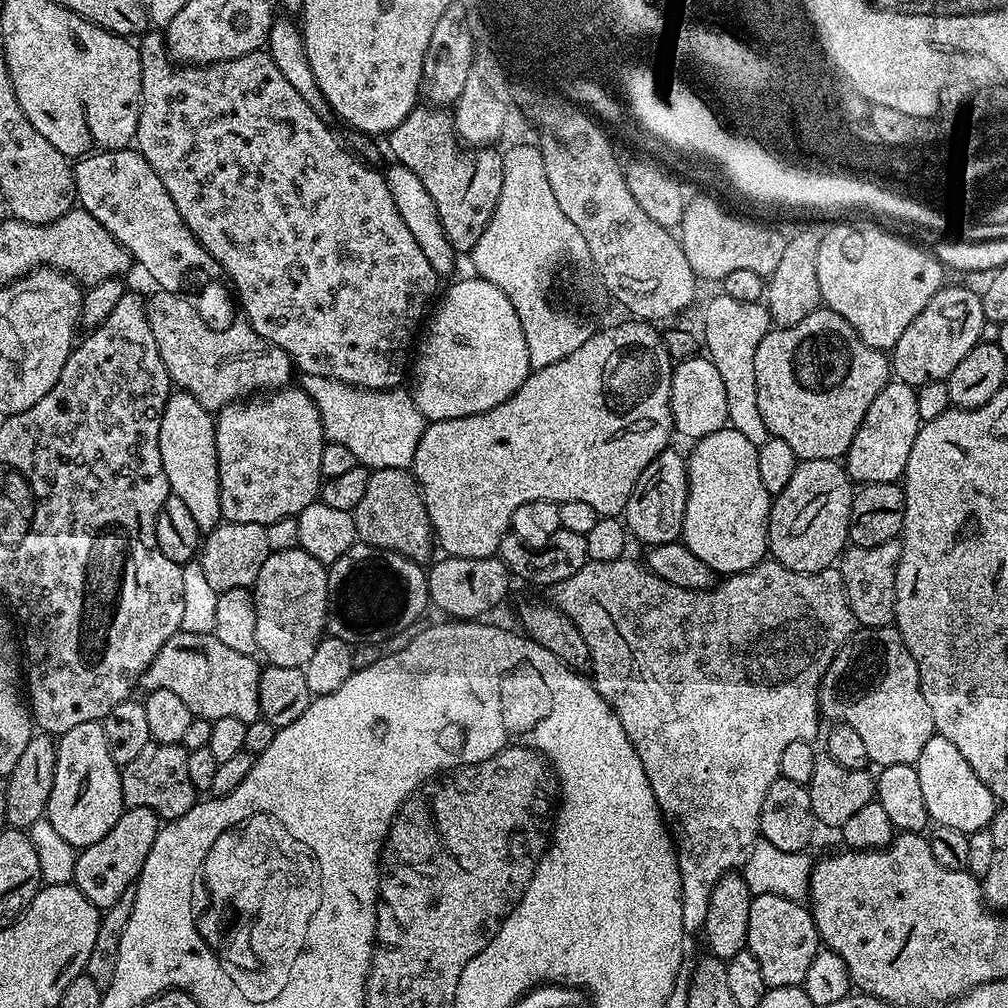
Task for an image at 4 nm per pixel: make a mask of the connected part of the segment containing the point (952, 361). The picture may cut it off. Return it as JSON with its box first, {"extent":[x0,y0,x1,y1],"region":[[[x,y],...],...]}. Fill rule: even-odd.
{"extent":[890,286,985,389],"region":[[[945,286],[936,292],[934,298],[926,302],[922,314],[918,314],[918,318],[914,318],[910,326],[906,326],[902,338],[898,338],[898,342],[890,350],[890,368],[895,379],[901,380],[903,384],[910,384],[915,389],[930,382],[947,381],[954,366],[958,366],[958,362],[962,362],[962,358],[966,358],[966,354],[970,354],[970,350],[974,350],[974,346],[980,343],[985,321],[980,297],[979,291],[971,292],[968,288],[951,288],[951,286]]]}

